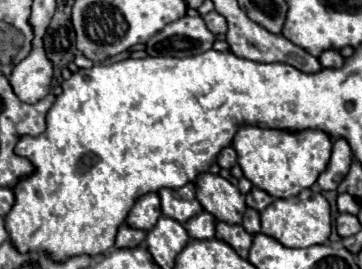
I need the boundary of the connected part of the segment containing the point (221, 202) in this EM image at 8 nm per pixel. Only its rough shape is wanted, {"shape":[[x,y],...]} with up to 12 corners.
{"shape":[[200,174],[196,196],[216,220],[240,224],[246,206],[238,186]]}

